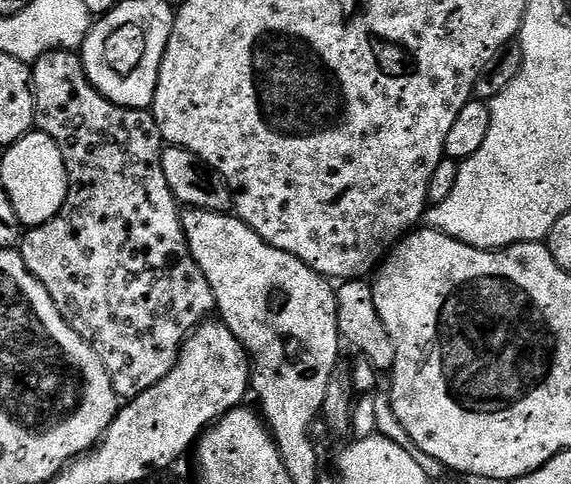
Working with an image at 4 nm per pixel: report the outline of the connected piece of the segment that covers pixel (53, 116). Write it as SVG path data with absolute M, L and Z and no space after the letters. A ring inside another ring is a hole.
M53 49L37 57L32 62L32 80L34 82L34 123L37 132L48 134L60 147L66 160L66 173L70 177L70 190L66 192L66 198L60 211L51 221L33 226L25 234L24 244L20 249L22 258L28 269L44 283L47 291L54 296L54 300L65 306L71 314L74 312L78 316L77 324L84 330L90 344L102 356L102 362L106 364L106 370L110 373L119 398L139 397L144 391L148 391L148 387L160 383L160 379L164 379L164 375L168 375L168 371L172 371L172 367L176 367L178 353L182 350L182 342L216 309L212 287L208 283L204 271L200 271L186 242L186 232L182 226L183 210L180 208L180 202L168 187L168 179L164 179L164 167L162 166L164 142L160 135L160 127L150 109L124 109L121 105L113 105L90 82L86 69L82 65L81 56L73 49Z

